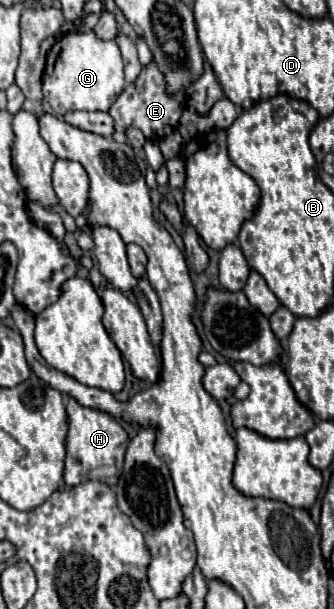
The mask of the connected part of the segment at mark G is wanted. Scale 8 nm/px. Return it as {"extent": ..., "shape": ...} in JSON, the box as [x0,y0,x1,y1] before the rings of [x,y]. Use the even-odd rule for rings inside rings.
{"extent":[42,30,124,116],"shape":[[[92,30],[86,34],[68,32],[60,36],[60,40],[48,52],[42,76],[42,92],[52,110],[60,116],[70,110],[108,112],[124,88],[124,62],[114,40],[98,40]]]}

